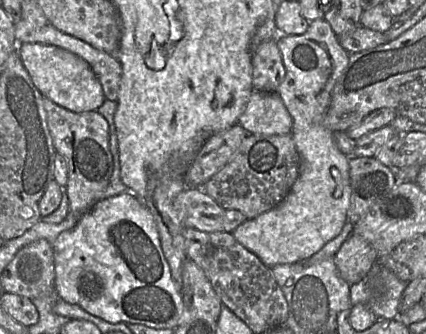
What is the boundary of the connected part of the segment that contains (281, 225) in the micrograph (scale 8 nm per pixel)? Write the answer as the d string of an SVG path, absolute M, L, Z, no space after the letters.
M324 19L309 22L307 31L302 35L278 38L277 46L285 68L285 77L277 92L293 119L292 136L300 156L299 174L288 194L276 207L246 220L232 232L240 244L270 268L278 264L303 261L339 235L348 220L351 198L349 157L337 147L334 132L321 124L321 119L330 104L333 87L345 70L350 54L340 45L330 25Z

